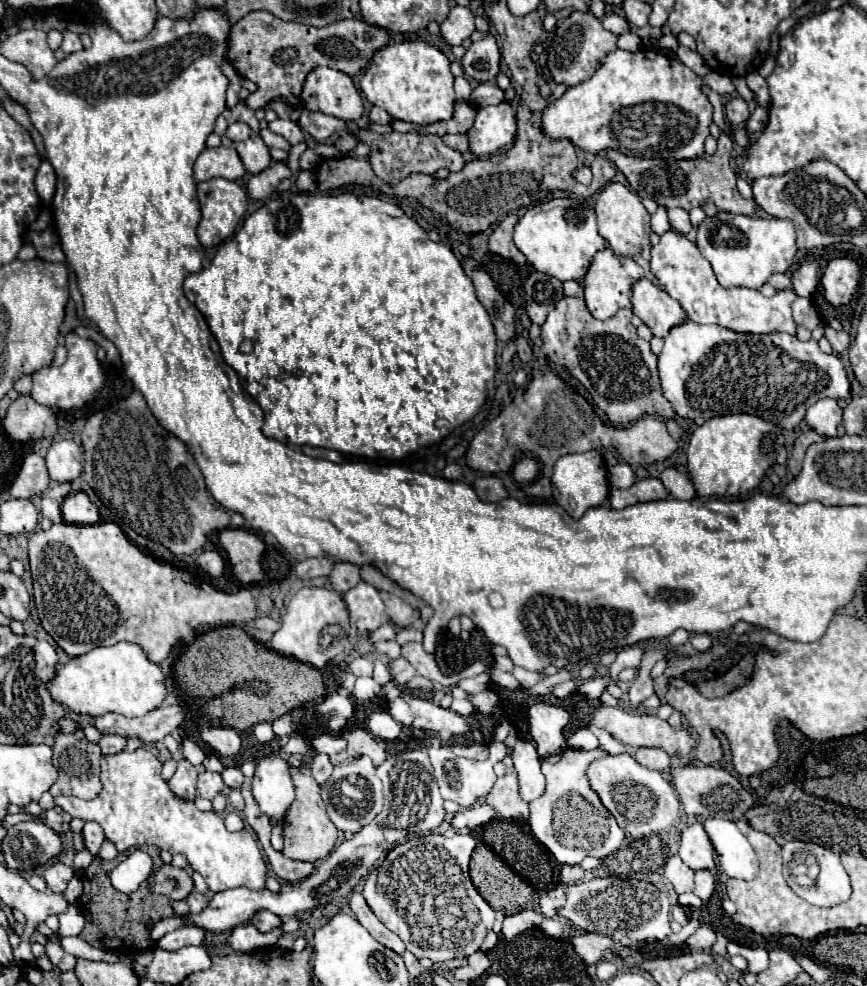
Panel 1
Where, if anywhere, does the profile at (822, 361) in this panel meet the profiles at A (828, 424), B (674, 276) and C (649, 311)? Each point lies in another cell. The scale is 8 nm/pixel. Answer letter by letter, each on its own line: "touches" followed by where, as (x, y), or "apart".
A: touches (814, 403)
B: touches (739, 332)
C: touches (672, 328)

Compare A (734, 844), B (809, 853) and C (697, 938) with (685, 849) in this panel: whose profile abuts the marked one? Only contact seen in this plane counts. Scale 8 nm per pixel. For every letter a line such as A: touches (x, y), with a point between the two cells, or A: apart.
A: touches (709, 839)
B: apart
C: apart

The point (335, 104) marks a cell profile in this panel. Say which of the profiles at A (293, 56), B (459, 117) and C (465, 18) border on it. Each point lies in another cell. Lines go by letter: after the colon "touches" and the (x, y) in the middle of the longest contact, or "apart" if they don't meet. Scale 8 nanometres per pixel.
A: touches (324, 66)
B: apart
C: apart

